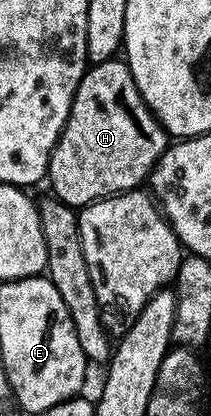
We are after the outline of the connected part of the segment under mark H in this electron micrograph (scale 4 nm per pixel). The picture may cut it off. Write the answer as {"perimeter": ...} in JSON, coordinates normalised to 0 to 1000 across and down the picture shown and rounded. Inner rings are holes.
{"perimeter":[[[526,144],[431,156],[389,180],[294,325],[237,368],[227,440],[242,464],[280,486],[370,505],[483,476],[649,457],[706,430],[711,406],[749,392],[791,349],[796,325],[730,272],[692,257],[692,243],[664,231],[592,147]]]}

